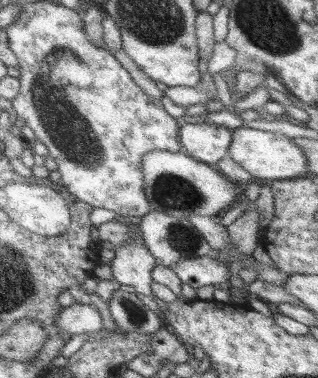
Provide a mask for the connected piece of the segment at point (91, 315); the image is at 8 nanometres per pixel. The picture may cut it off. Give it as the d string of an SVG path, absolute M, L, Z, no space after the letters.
M80 303L62 307L56 325L72 337L78 336L78 334L96 332L103 328L100 312L96 306Z

